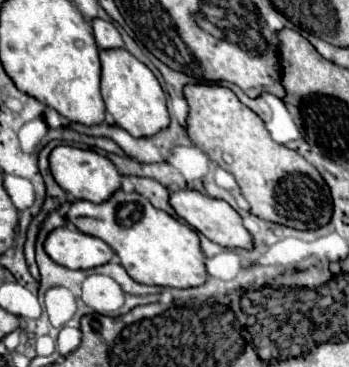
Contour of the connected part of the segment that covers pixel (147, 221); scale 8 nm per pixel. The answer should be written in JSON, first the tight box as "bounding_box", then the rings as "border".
{"bounding_box":[67,190,207,288],"border":[[[117,190],[109,200],[101,204],[75,200],[71,202],[67,220],[75,224],[77,230],[107,242],[119,256],[121,266],[127,270],[127,274],[141,284],[191,288],[201,286],[207,280],[197,232],[193,232],[187,224],[175,220],[171,214],[157,210],[147,198],[137,192],[127,194],[123,190]]]}

